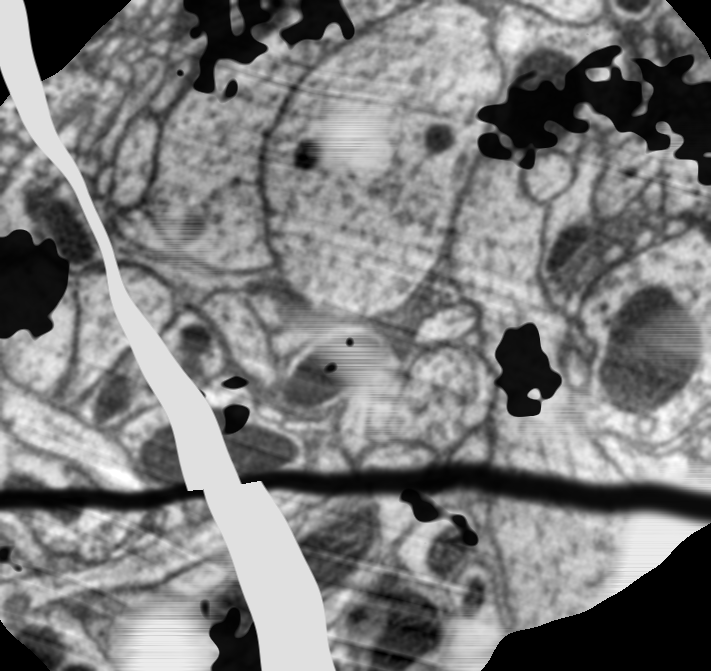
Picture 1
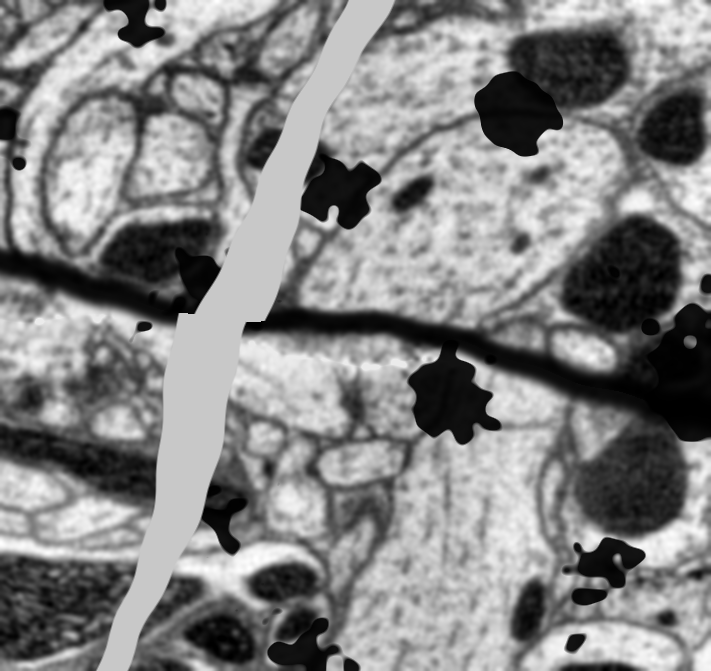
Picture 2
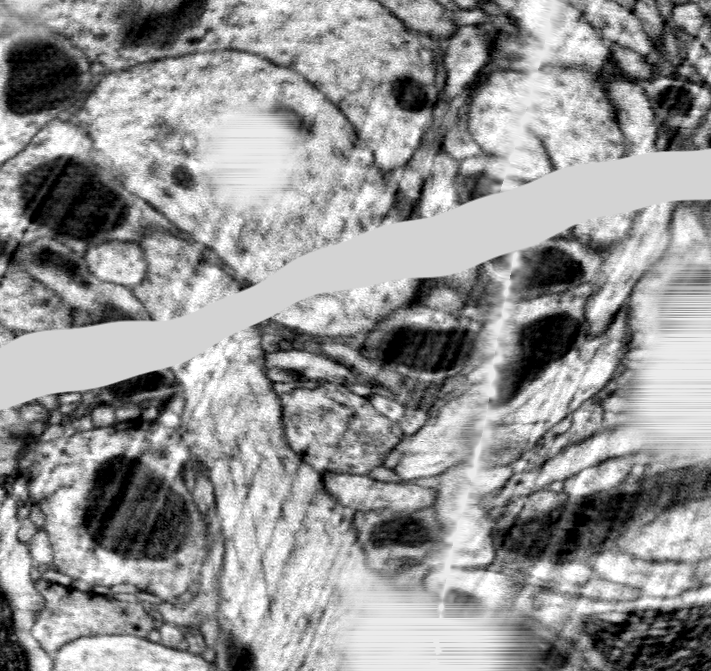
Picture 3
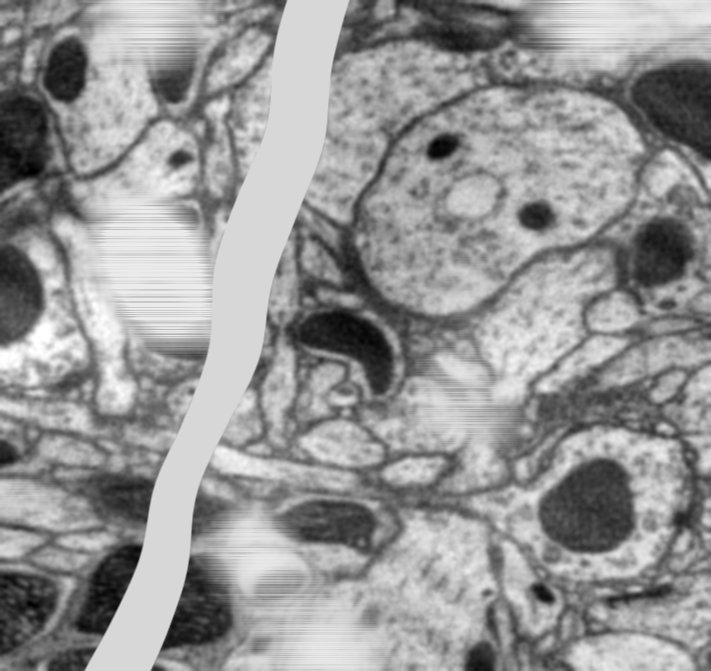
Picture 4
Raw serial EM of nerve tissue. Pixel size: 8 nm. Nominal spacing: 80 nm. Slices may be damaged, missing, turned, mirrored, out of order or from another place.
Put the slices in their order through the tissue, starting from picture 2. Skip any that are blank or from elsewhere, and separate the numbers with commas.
2, 3, 1, 4

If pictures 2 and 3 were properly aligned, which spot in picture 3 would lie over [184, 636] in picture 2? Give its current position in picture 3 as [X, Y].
[554, 664]

